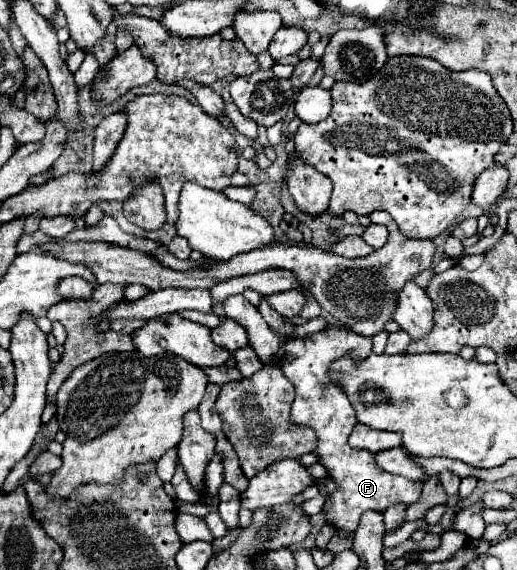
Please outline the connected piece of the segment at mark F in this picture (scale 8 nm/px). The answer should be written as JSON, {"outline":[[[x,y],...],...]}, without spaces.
{"outline":[[[322,330],[316,334],[310,334],[306,338],[288,340],[286,342],[286,354],[282,358],[282,372],[296,388],[296,398],[292,402],[290,420],[294,424],[308,426],[316,432],[316,450],[320,464],[328,470],[328,476],[334,480],[334,492],[326,496],[326,504],[322,508],[326,522],[332,524],[338,530],[354,532],[360,524],[360,516],[368,510],[384,512],[388,506],[394,504],[414,504],[422,496],[422,482],[414,482],[402,476],[394,476],[390,472],[384,472],[378,464],[372,452],[368,450],[356,450],[350,448],[348,436],[352,428],[358,424],[352,404],[348,402],[346,394],[328,382],[328,364],[346,352],[352,352],[358,358],[372,354],[372,338],[364,338],[350,330]]]}

